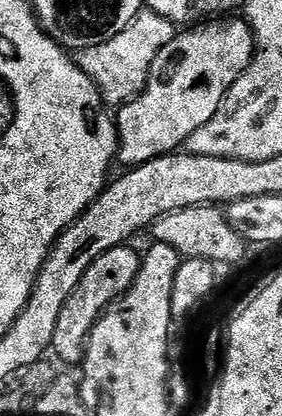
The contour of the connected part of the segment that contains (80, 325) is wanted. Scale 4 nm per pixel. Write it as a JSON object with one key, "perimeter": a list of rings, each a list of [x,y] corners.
{"perimeter":[[[123,245],[116,249],[108,249],[108,253],[100,253],[88,269],[84,269],[84,277],[80,277],[80,285],[72,289],[72,297],[64,304],[60,318],[56,321],[56,337],[52,355],[62,363],[81,364],[86,353],[86,345],[98,320],[106,312],[107,307],[115,299],[124,294],[136,281],[142,268],[142,255],[133,251],[133,246]]]}

